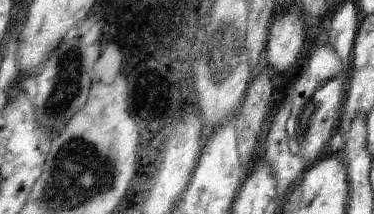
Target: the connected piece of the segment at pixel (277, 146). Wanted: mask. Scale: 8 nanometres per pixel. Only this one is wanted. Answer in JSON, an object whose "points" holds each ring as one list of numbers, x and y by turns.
{"points":[[288,101,278,107,268,125,266,142,264,144,264,161,274,177,276,197,283,195,292,187,294,181,299,181,304,161,298,155,292,155,288,149,288,135,285,122,288,120,290,105]]}

